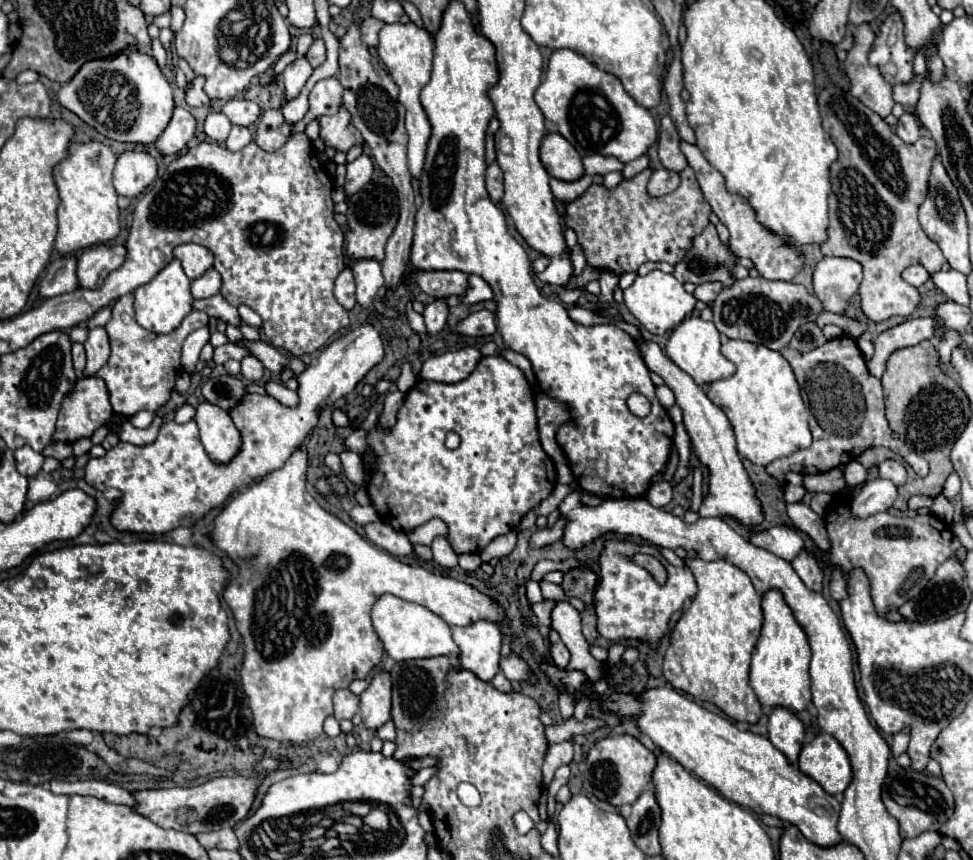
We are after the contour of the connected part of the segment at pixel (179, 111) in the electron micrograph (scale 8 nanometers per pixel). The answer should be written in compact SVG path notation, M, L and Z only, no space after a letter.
M175 106L169 126L157 140L157 148L163 154L175 154L193 138L193 134L195 134L195 118L185 108Z

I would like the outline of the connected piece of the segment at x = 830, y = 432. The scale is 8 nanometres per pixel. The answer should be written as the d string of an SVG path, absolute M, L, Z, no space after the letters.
M849 336L833 338L833 340L827 340L823 346L819 346L819 350L809 350L803 354L799 354L797 350L785 348L781 354L789 360L799 386L807 392L811 412L825 434L817 436L817 440L813 440L813 444L807 450L797 450L791 456L771 462L767 466L767 472L771 476L783 482L783 474L787 470L793 470L799 474L827 472L831 468L857 460L859 454L863 454L867 448L873 448L873 446L885 446L901 454L919 476L929 474L927 460L919 456L919 452L915 452L915 448L908 446L905 440L893 438L893 430L889 428L889 422L885 418L881 380L877 380L869 372L863 352L859 350L853 338Z

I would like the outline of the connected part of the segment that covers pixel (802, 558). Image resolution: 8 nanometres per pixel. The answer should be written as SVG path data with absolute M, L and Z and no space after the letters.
M805 550L799 552L797 558L791 562L791 566L795 568L795 572L799 574L799 578L803 580L803 584L809 590L813 590L813 592L823 590L823 572L811 554L807 554Z

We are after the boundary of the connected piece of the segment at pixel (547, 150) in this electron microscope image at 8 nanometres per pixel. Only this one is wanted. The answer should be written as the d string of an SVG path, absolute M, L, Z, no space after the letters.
M559 132L545 134L541 142L541 162L551 176L561 180L577 180L583 174L581 156Z

